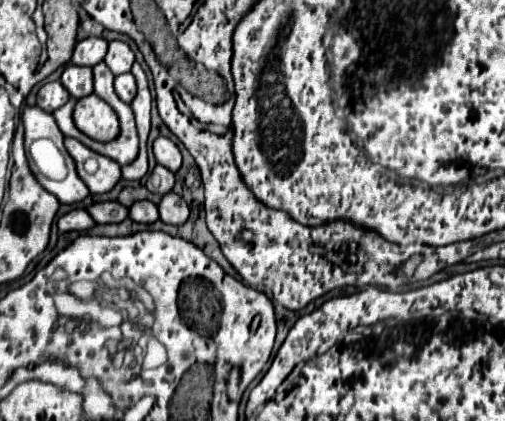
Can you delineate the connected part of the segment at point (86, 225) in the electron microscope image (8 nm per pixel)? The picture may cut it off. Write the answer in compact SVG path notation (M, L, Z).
M72 209L70 213L66 213L64 217L58 219L58 229L62 233L68 233L68 231L88 231L94 225L96 225L94 219L84 209Z

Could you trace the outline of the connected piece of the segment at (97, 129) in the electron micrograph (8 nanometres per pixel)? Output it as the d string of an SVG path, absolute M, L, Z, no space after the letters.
M94 93L78 99L74 109L74 123L82 133L102 143L114 141L120 133L118 115L106 101L102 101Z

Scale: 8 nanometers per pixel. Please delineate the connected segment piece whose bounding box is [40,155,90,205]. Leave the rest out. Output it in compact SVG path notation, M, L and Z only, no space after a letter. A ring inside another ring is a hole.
M68 155L68 175L66 175L66 179L64 181L40 181L40 185L46 191L50 191L52 195L56 195L60 203L66 203L66 205L80 203L82 199L86 199L90 195L88 187L78 177L76 167L74 167L74 161L72 161L70 155Z

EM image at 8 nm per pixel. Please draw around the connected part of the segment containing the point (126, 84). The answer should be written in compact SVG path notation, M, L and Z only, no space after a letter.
M124 73L124 75L118 75L114 79L114 89L118 93L118 97L124 101L124 103L132 103L132 99L136 97L136 79L132 73Z

